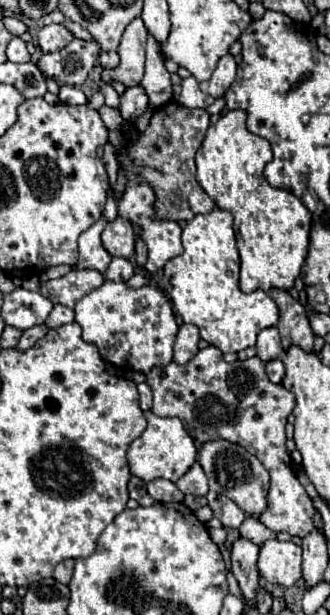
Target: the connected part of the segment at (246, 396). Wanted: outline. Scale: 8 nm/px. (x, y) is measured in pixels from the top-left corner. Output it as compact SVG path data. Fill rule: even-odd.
M206 346L186 364L170 362L166 366L152 368L146 384L154 392L152 412L156 416L180 418L188 434L200 444L208 440L228 440L240 444L268 468L268 510L260 516L264 526L274 532L288 532L290 536L300 538L314 530L314 506L292 470L292 458L286 450L284 436L284 426L296 398L282 384L268 380L264 362L258 356L228 364L222 360L222 352L216 346Z

